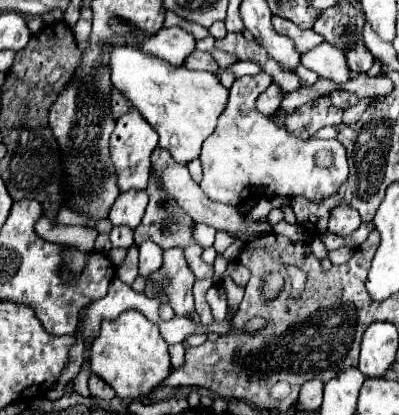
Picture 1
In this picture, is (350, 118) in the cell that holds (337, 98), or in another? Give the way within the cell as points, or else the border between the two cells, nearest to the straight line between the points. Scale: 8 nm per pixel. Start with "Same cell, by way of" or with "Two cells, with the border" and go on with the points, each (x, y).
Two cells, with the border (343, 109), (349, 108), (350, 106), (355, 106), (359, 102), (359, 98)

